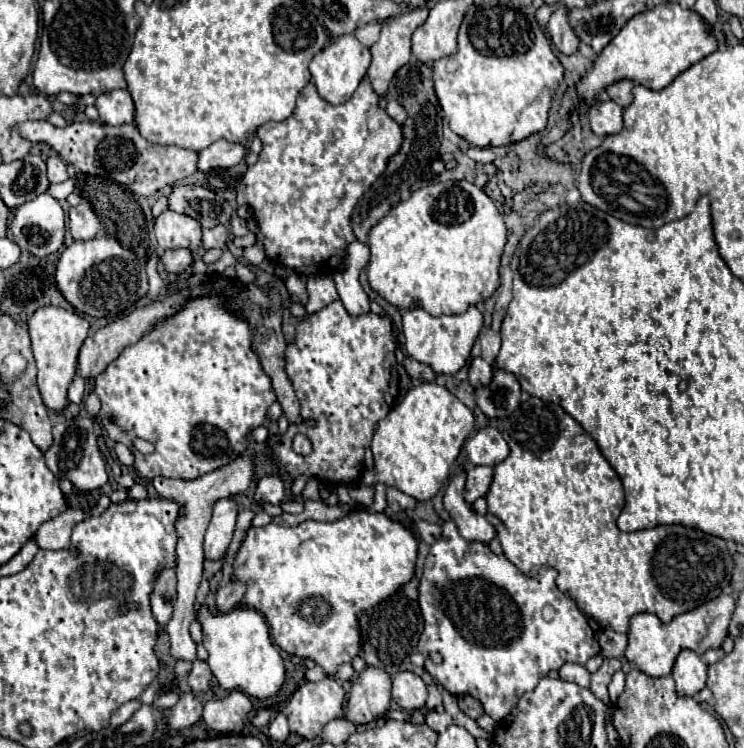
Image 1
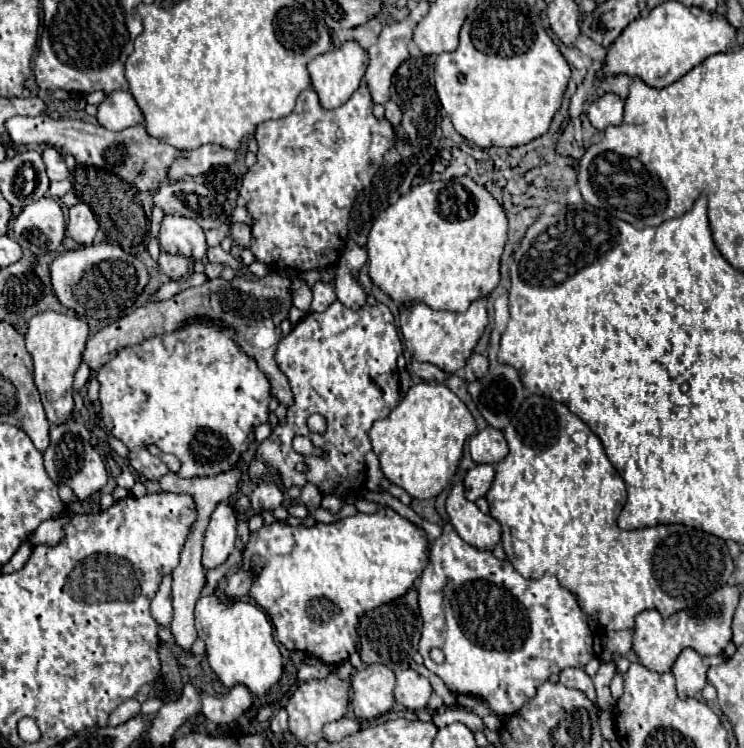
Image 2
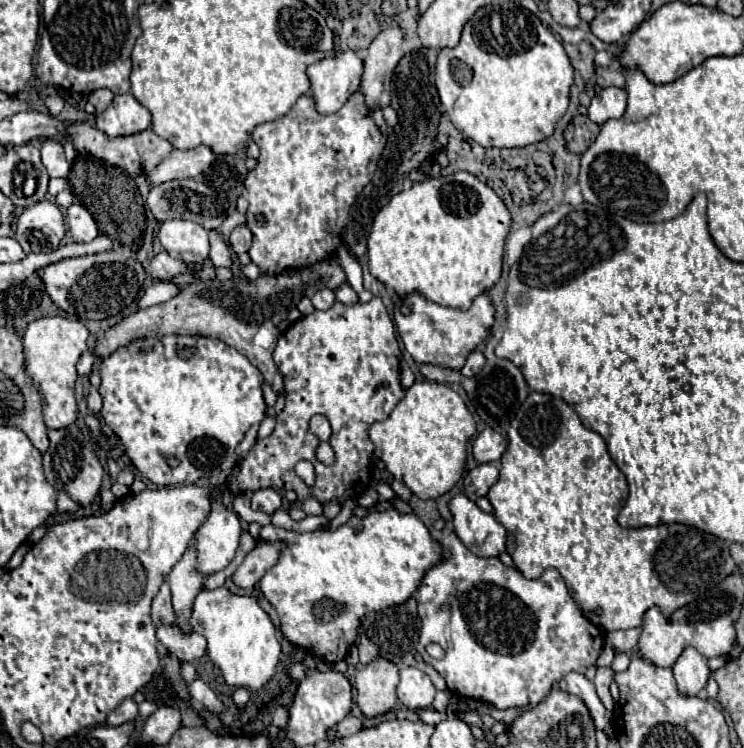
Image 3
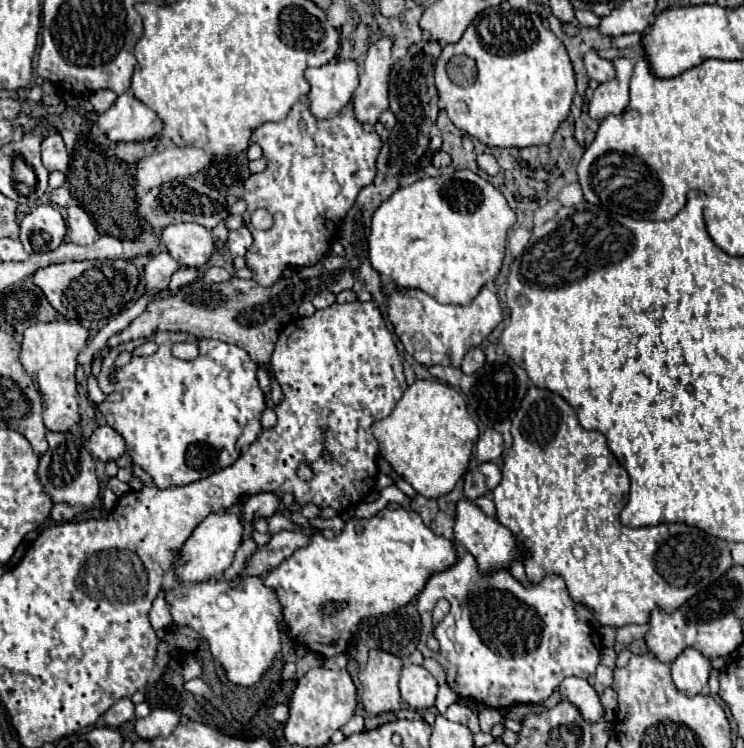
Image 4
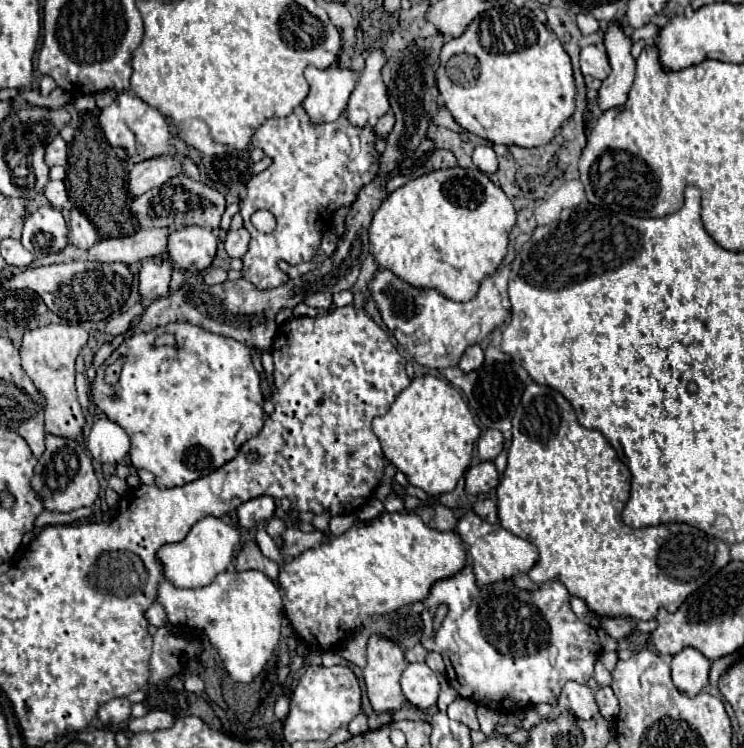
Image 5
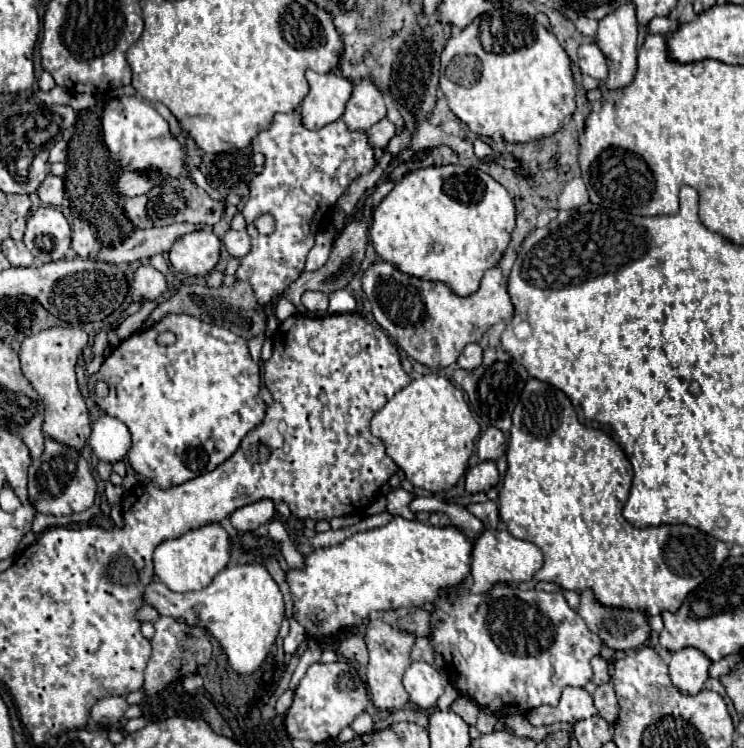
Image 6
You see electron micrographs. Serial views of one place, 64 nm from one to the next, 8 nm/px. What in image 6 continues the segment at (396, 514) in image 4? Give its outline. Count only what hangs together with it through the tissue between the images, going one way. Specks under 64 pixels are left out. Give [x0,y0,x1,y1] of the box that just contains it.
[286,516,472,640]

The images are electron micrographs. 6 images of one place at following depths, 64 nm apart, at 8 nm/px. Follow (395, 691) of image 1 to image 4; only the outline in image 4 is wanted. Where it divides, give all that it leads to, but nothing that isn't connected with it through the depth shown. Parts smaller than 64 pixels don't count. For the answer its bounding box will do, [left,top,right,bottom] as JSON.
[400,664,438,712]

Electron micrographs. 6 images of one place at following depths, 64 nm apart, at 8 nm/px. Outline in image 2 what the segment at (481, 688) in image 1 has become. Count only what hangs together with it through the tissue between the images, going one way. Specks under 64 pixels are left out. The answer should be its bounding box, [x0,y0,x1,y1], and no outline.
[416,522,602,714]

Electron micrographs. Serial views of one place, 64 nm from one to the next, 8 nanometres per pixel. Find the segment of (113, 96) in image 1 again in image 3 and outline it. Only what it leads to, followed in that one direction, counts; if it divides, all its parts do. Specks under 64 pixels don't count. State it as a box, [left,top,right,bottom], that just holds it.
[96,92,152,138]

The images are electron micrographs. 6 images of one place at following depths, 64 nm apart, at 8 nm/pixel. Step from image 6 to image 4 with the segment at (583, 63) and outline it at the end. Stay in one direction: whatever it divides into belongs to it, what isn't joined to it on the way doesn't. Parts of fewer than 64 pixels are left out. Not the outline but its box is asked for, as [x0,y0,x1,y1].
[584,50,614,84]

